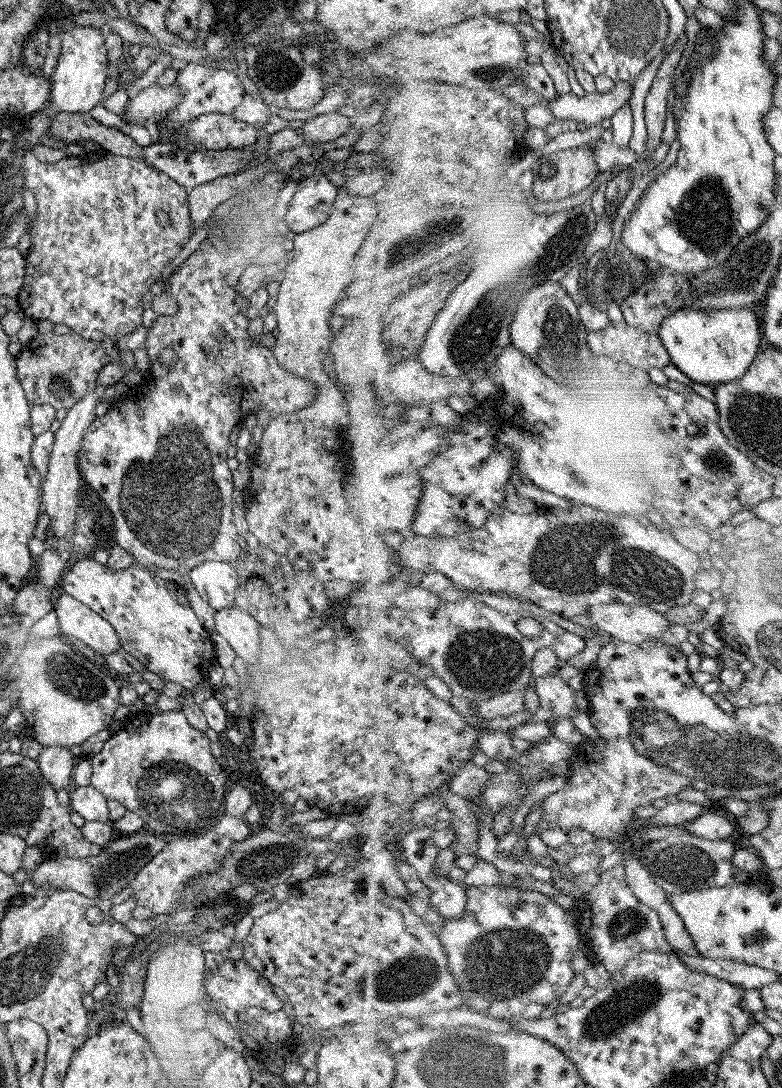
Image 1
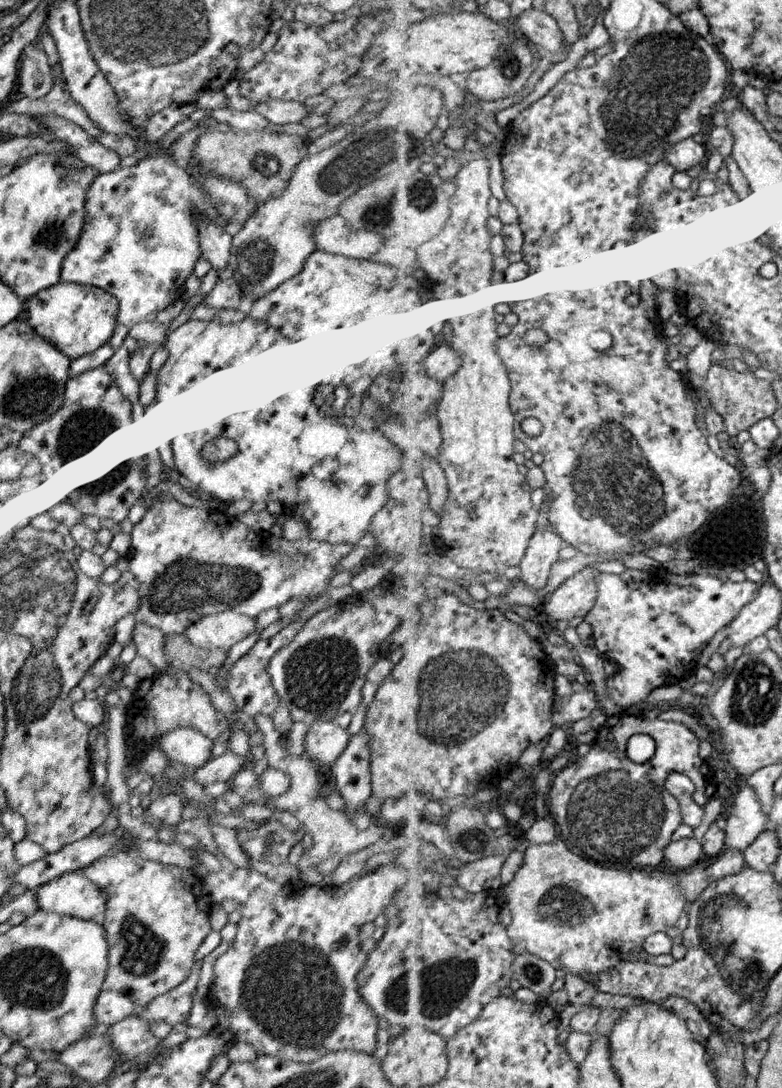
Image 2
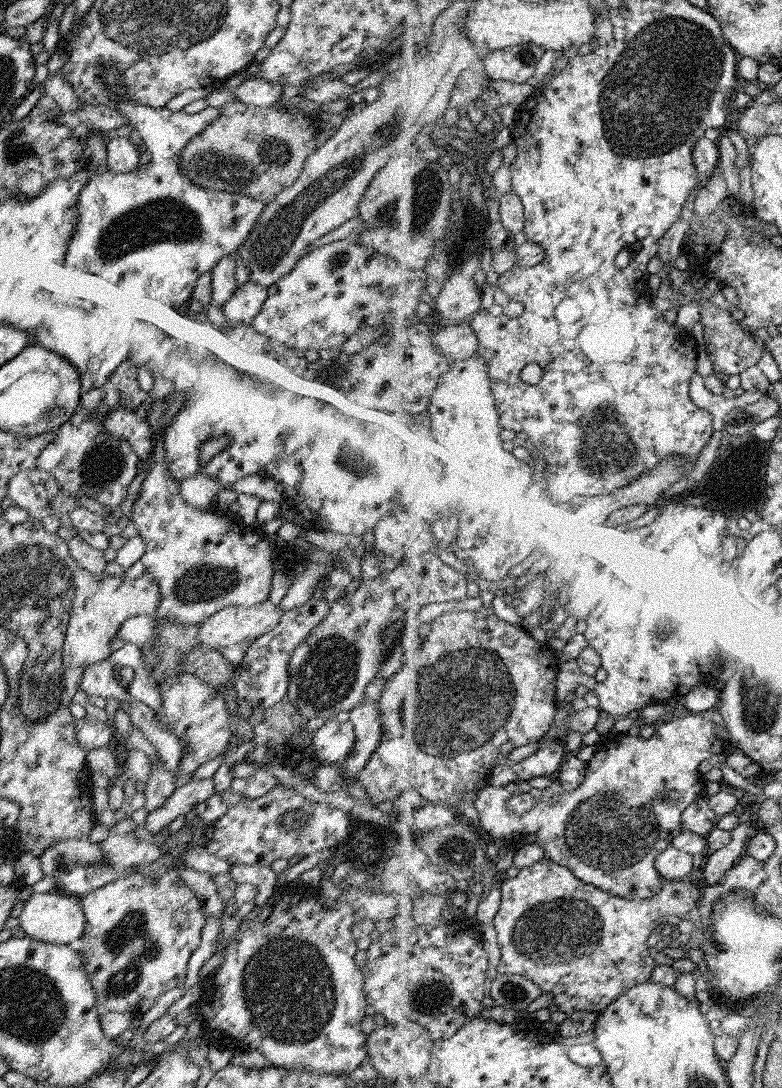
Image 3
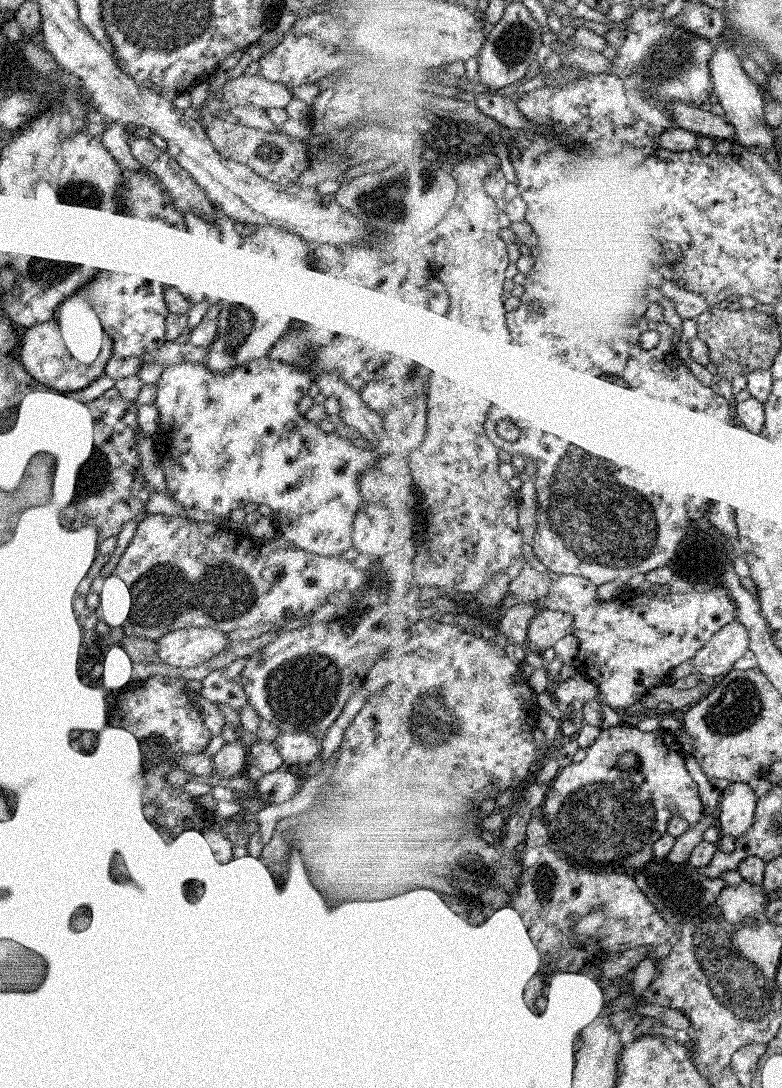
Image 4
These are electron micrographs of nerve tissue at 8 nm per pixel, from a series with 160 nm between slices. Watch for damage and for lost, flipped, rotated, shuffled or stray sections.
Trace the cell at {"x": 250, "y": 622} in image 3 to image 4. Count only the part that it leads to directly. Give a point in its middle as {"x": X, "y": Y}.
{"x": 192, "y": 646}

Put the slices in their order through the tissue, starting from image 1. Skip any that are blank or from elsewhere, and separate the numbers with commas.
1, 4, 2, 3

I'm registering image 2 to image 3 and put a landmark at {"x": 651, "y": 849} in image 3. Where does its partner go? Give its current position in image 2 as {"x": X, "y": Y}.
{"x": 653, "y": 840}

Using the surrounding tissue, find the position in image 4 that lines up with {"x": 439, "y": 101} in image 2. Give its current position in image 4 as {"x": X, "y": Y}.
{"x": 450, "y": 88}

